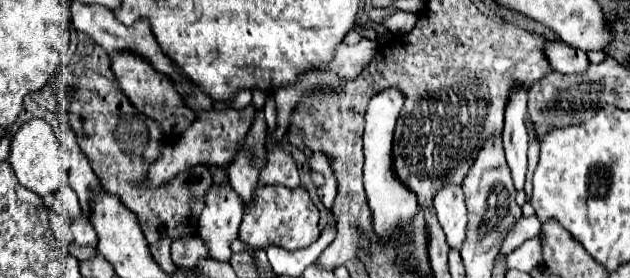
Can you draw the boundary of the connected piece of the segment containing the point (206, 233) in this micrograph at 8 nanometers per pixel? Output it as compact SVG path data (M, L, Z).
M211 185L205 195L205 207L199 217L199 235L217 261L229 261L229 245L237 239L243 217L243 201L231 185Z

